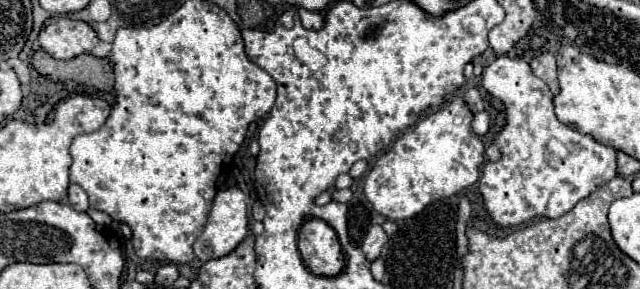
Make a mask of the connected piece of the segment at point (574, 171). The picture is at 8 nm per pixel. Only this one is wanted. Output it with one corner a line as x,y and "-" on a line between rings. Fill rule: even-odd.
506,55
498,57
494,63
490,63
484,69
482,87
492,97
498,97
506,107
506,125
494,137
494,143
500,147
502,157
497,162
487,162
484,175
488,177
480,177
478,181
478,189
484,197
484,205
496,223
510,227
530,221
534,217
550,217
550,219
562,217
580,199
588,197
592,191
596,191
600,185
604,185
616,175
616,149
600,143
592,135
582,135
570,129
568,125
560,123
554,115
554,103
548,85
532,73
530,65
524,59
506,57

